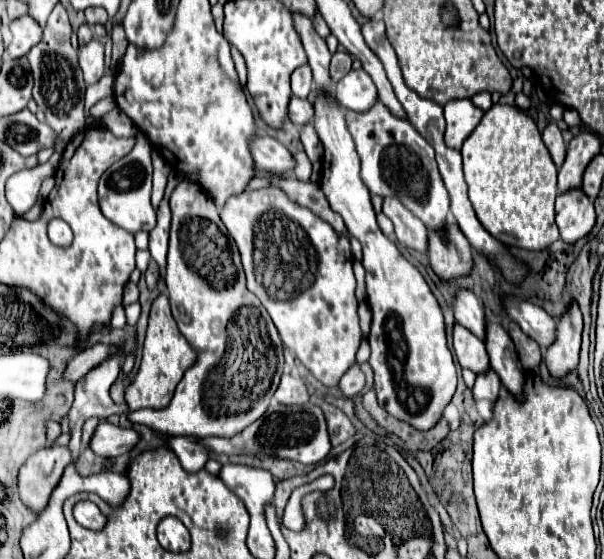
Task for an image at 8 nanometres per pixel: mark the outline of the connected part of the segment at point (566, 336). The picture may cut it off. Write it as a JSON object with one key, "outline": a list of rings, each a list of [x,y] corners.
{"outline":[[[573,303],[569,311],[557,323],[557,339],[545,351],[545,363],[551,377],[561,379],[577,369],[579,363],[579,347],[581,347],[581,329],[583,319],[579,307]]]}

